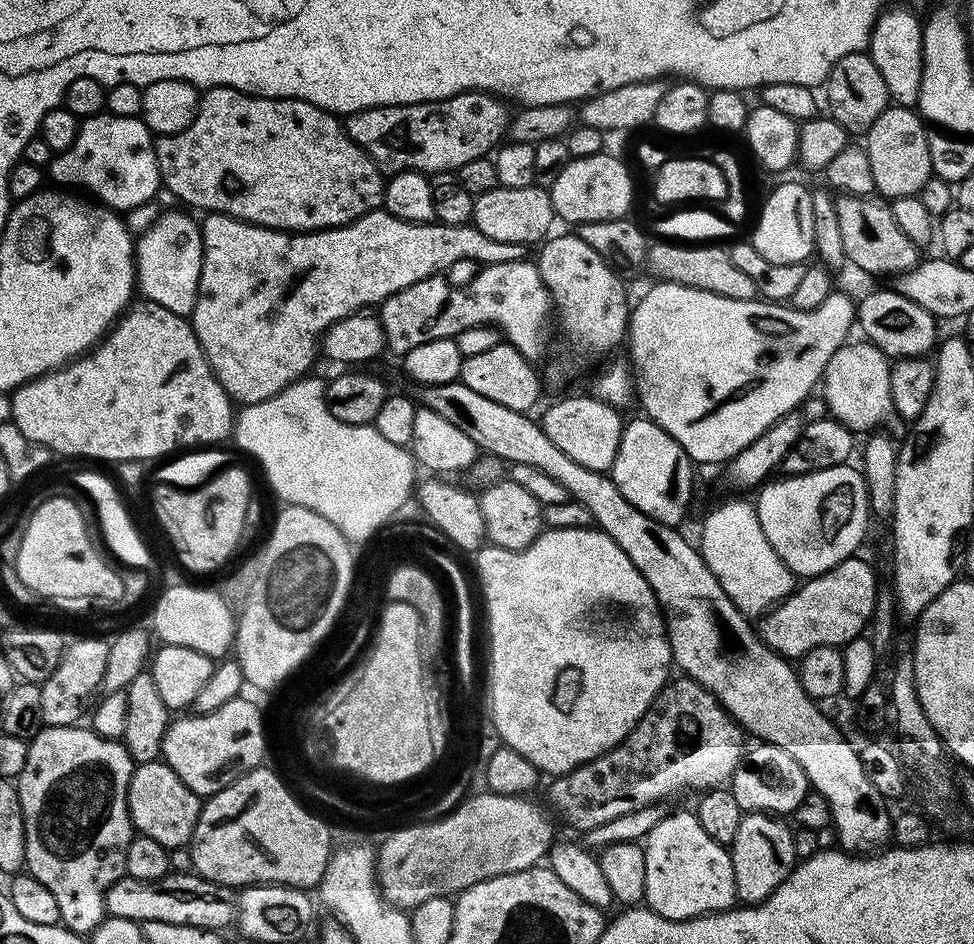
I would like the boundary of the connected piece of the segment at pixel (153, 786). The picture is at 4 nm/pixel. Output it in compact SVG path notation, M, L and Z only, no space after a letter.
M163 759L133 767L128 809L130 822L139 835L152 838L167 850L191 845L201 807L201 797L196 796L194 790L182 782L182 778L178 778L178 774L174 774L174 770Z

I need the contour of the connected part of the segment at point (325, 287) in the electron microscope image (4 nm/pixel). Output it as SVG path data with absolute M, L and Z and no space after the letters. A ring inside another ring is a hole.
M377 210L368 212L362 218L353 220L351 224L345 224L342 228L324 228L321 232L280 232L277 228L263 228L257 224L247 224L244 220L236 220L232 216L225 216L223 212L213 212L205 215L200 224L201 238L204 239L204 257L202 258L202 274L198 282L198 298L190 317L190 323L202 350L208 359L208 365L216 376L216 381L226 390L226 394L240 406L257 404L268 400L283 392L289 384L307 377L316 360L316 352L321 351L322 337L324 331L334 322L346 318L350 314L361 310L371 309L373 306L383 304L390 294L398 294L398 290L406 290L406 286L414 286L414 282L422 282L431 276L447 273L447 268L460 264L463 260L477 260L477 265L487 266L489 264L501 264L502 262L514 262L523 260L526 256L525 245L514 242L494 242L494 238L486 238L478 229L472 227L471 223L450 226L433 222L430 224L411 224L405 220L399 220L390 215L389 212Z

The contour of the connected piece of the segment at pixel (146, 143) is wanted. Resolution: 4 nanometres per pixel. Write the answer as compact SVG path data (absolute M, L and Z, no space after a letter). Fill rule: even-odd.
M107 110L81 119L74 146L53 155L46 176L61 189L79 190L95 198L101 205L121 213L153 203L162 188L160 163L156 157L156 142L152 131L140 116L122 118Z

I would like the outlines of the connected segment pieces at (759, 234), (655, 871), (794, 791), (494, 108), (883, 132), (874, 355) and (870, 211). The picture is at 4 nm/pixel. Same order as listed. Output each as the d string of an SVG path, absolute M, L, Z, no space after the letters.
M780 184L764 200L760 208L760 217L756 220L756 229L750 236L750 243L756 247L762 258L770 258L770 262L789 264L790 262L805 263L813 255L815 249L814 213L811 205L812 193L804 184Z
M695 811L676 812L673 816L672 813L664 815L662 822L658 822L658 826L654 826L654 830L650 830L650 834L644 837L642 843L646 854L646 890L644 891L644 900L647 907L658 913L662 918L667 920L692 920L696 916L708 916L712 912L726 912L737 903L732 853L725 845L714 842L714 838L710 838L710 834L706 834L706 830L702 830L702 822L698 822Z
M763 742L755 745L757 748L749 747L745 751L743 760L736 767L730 787L738 806L744 813L771 812L774 816L781 818L791 817L802 806L802 798L810 790L806 770L798 764L794 754L782 750L782 746L765 744Z
M459 92L445 100L427 100L424 104L391 104L381 108L364 108L361 112L353 112L343 121L344 130L352 141L380 167L385 174L397 172L423 172L433 174L452 174L466 162L474 162L474 158L488 156L505 139L510 123L510 112L503 99L491 92Z
M889 106L878 122L870 126L866 134L866 147L876 192L889 201L919 194L922 186L926 186L928 179L933 176L928 129L925 121L912 108Z
M865 340L846 342L836 350L822 377L822 395L829 415L843 422L854 434L868 434L895 421L896 408L890 395L891 365L884 352Z
M840 194L835 201L842 246L849 265L853 264L864 272L873 272L876 276L888 276L891 272L903 274L916 267L918 245L902 234L898 222L894 222L891 207L883 199Z

